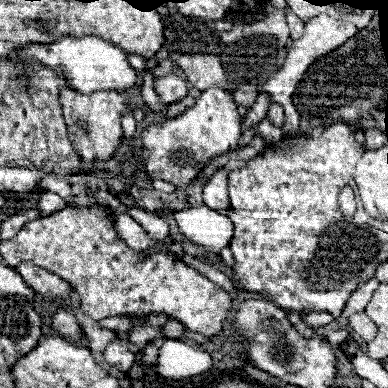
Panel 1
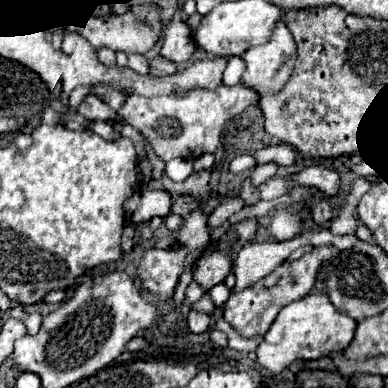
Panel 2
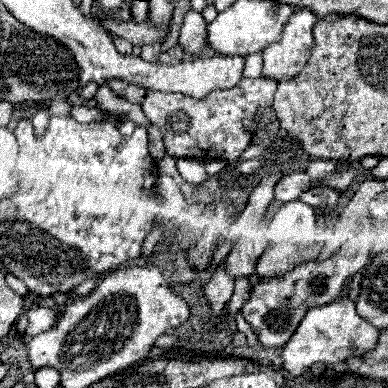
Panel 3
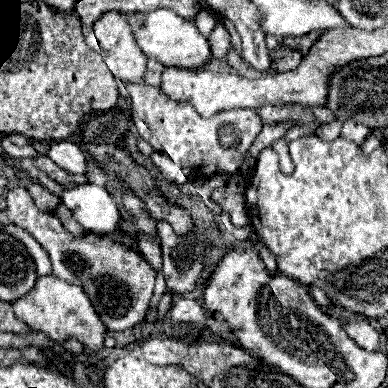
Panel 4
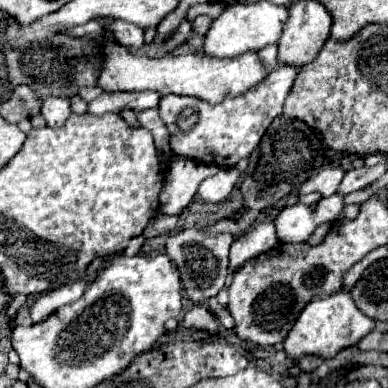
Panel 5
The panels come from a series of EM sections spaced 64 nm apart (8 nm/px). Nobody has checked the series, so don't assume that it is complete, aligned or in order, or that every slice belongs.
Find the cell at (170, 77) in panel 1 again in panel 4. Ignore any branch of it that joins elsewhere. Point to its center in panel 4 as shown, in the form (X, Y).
(218, 39)

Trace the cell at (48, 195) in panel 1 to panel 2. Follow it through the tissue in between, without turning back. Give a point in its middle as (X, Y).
(282, 155)

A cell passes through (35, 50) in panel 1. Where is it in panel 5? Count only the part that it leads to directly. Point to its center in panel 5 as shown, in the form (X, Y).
(242, 28)

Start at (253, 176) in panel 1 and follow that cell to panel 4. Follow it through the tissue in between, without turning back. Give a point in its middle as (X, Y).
(338, 222)

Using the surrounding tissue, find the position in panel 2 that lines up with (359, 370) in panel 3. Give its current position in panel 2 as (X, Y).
(339, 362)

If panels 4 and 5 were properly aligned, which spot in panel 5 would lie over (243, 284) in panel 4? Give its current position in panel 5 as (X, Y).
(144, 292)

